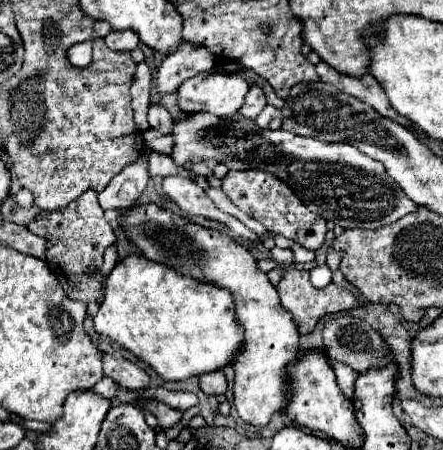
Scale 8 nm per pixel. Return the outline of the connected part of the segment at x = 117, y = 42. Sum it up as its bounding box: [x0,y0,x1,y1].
[105,31,139,51]

